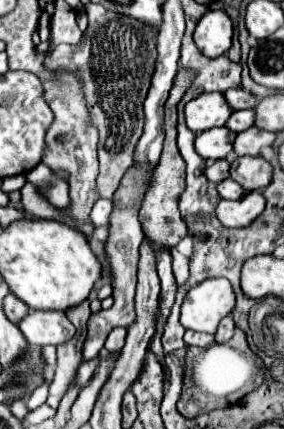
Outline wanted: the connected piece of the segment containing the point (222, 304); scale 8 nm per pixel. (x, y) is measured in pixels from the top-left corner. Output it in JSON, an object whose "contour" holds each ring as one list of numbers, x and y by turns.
{"contour":[[207,278,191,288,181,306,181,324,187,330,215,334,221,318,235,308,235,294,227,278]]}

